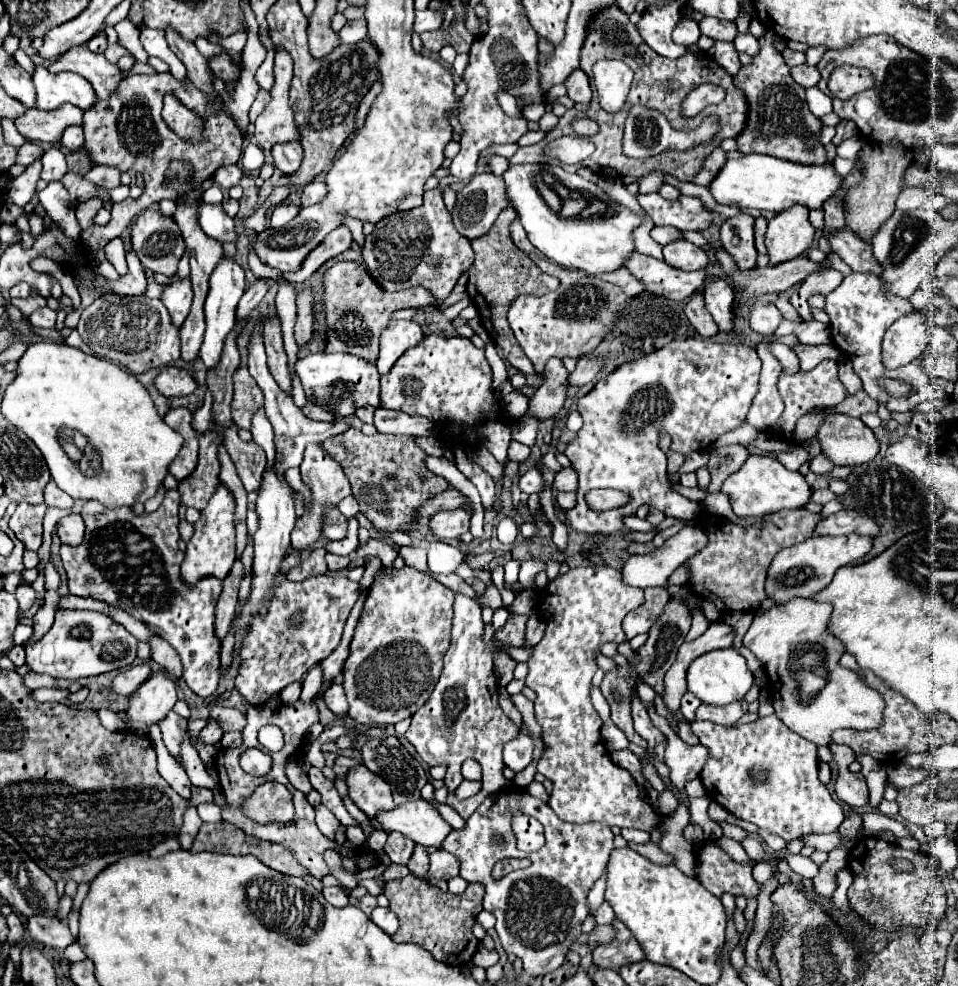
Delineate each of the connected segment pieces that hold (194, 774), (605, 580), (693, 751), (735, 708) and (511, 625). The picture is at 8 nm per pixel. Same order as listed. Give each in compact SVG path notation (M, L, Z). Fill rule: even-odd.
M187 735L187 739L185 739L185 743L183 743L181 757L183 757L185 773L187 773L189 779L191 779L191 785L199 785L199 787L207 787L207 789L215 789L215 787L217 787L217 781L205 771L205 765L203 765L203 761L199 759L197 751L189 745L189 735Z
M581 565L581 567L575 567L575 569L569 569L569 573L567 575L561 575L561 577L557 577L555 581L549 581L549 585L543 589L543 591L539 591L539 607L541 607L541 613L545 615L545 619L547 619L547 631L545 631L545 637L541 639L541 643L537 643L535 645L535 651L533 651L533 657L529 659L529 675L527 675L527 687L531 687L535 693L537 693L537 697L535 697L535 719L537 719L537 723L541 725L541 729L543 729L543 741L545 741L545 755L539 759L539 763L537 763L537 771L541 773L541 775L545 775L551 783L553 783L553 793L551 793L551 799L549 799L549 807L557 813L557 817L559 819L563 819L563 821L569 821L569 823L589 823L589 821L601 821L601 823L607 823L607 825L617 825L617 827L633 827L633 829L643 829L643 831L651 831L651 827L655 825L655 819L657 819L657 813L655 813L655 809L653 809L653 805L651 803L643 803L641 799L639 799L639 789L637 789L637 785L635 785L635 781L633 781L633 777L629 775L629 771L625 771L623 767L617 767L613 761L611 761L611 757L607 755L607 749L605 749L605 745L603 745L603 741L601 741L601 717L597 715L597 711L593 709L593 705L591 705L591 697L589 697L589 687L591 687L591 677L593 677L593 673L597 671L597 663L595 663L595 655L599 655L599 645L601 643L605 643L605 641L615 641L615 643L621 643L621 641L625 641L625 633L623 633L623 629L621 629L621 621L623 621L623 617L629 613L629 611L633 611L633 609L637 609L641 603L643 603L645 599L643 599L643 589L635 589L635 587L627 587L625 583L621 583L621 579L619 579L619 571L615 571L615 569L611 569L611 567L605 567L605 565L595 565L595 567L587 567L587 565Z
M669 733L665 737L665 765L669 767L669 777L677 787L683 787L687 781L699 777L699 771L707 761L707 749L701 745L691 747L683 743L675 733Z
M733 701L729 705L701 705L697 709L697 719L699 721L711 721L719 725L733 725L741 719L743 709L739 701Z
M511 615L507 625L501 631L497 631L495 637L503 643L521 647L525 643L525 625L527 625L527 621L529 621L527 615L515 615L515 617Z

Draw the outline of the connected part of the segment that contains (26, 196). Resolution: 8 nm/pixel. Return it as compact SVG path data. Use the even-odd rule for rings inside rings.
M35 161L33 165L29 165L27 171L25 171L21 177L13 179L9 197L11 197L11 201L13 201L17 207L25 207L25 205L33 199L37 179L39 179L39 161Z

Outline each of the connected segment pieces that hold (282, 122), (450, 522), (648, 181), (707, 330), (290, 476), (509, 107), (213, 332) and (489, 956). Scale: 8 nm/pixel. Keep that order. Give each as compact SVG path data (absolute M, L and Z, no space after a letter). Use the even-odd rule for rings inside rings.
M275 47L275 83L269 89L271 101L255 121L255 139L263 151L277 143L299 141L299 129L289 107L289 87L293 79L293 59L283 47Z
M463 509L439 511L431 517L429 527L431 527L431 533L437 535L439 539L451 539L451 537L459 537L459 535L467 533L469 521L471 521L469 511L463 511Z
M655 173L655 175L647 175L639 181L639 193L653 193L659 191L663 185L663 173Z
M701 293L699 295L693 295L685 307L685 315L689 317L691 325L697 329L697 333L703 337L703 339L711 339L719 333L717 329L717 323L711 319L709 311L705 309L705 303L703 303L703 297Z
M291 467L291 469L287 469L287 471L285 471L285 477L287 477L287 481L290 486L303 495L304 505L306 508L309 508L311 505L311 494L309 489L303 484L301 480L300 468Z
M502 90L497 95L497 100L502 110L509 116L520 117L521 111L516 106L516 99L507 91Z
M225 257L223 263L219 263L219 267L213 271L213 275L209 279L209 295L207 295L207 301L205 301L207 331L205 331L205 341L201 345L199 357L201 357L201 361L205 363L207 369L215 369L219 365L219 361L221 361L223 343L225 343L225 337L235 327L235 309L237 309L237 303L239 303L243 291L245 291L243 267L237 265L237 261Z
M479 945L479 947L477 947L477 955L473 957L473 963L475 963L475 965L479 965L479 967L487 969L487 967L495 965L497 961L499 961L497 951L489 951L489 949L485 949L483 945Z

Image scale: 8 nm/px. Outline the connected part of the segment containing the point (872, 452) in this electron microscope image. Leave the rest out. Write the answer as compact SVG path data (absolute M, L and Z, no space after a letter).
M827 415L817 439L835 465L863 465L879 453L873 431L861 419L851 419L849 415Z

